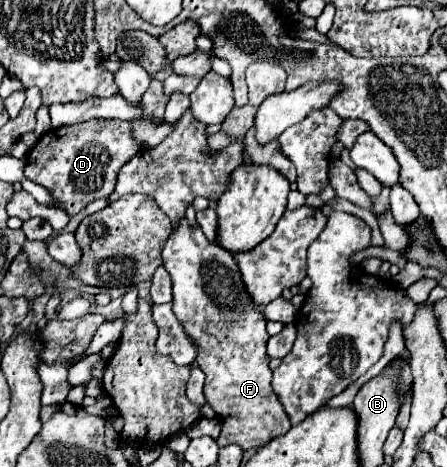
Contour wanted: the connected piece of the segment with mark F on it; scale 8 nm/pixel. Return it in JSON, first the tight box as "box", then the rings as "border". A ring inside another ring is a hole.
{"box":[162,218,292,450],"border":[[[182,218],[162,248],[162,260],[164,260],[164,268],[172,278],[174,314],[184,324],[186,334],[194,338],[198,346],[196,364],[206,374],[204,394],[208,404],[218,412],[222,422],[218,446],[224,448],[228,444],[238,444],[242,450],[262,448],[270,440],[288,432],[292,424],[288,422],[288,416],[284,414],[284,408],[270,384],[272,370],[268,368],[270,360],[266,354],[266,342],[270,336],[266,332],[266,320],[262,312],[254,306],[248,292],[244,290],[244,282],[232,254],[220,248],[218,244],[208,242],[200,228],[192,228],[188,220]]]}

